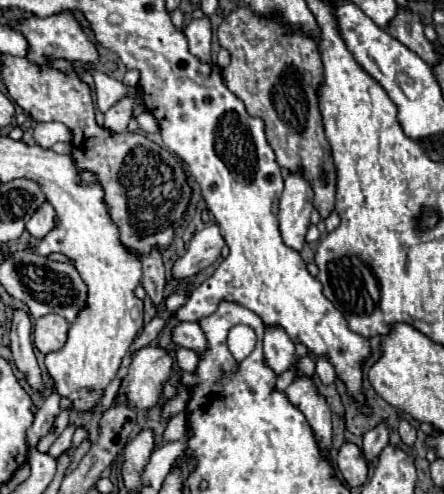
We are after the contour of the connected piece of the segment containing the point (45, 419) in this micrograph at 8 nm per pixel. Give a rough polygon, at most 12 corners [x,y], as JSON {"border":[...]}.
{"border":[[56,392],[40,406],[34,424],[26,432],[28,448],[48,434],[54,416],[60,412]]}

